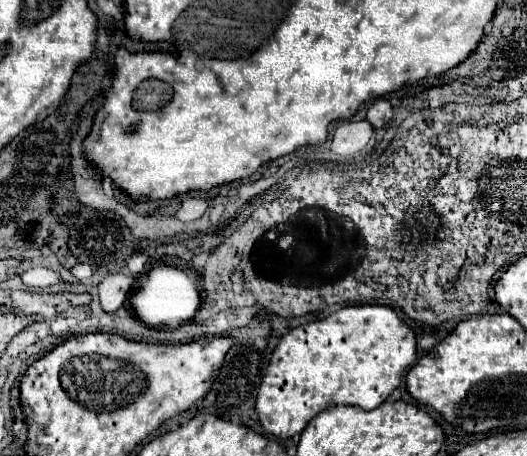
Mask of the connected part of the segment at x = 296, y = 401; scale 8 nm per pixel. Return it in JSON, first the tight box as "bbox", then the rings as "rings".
{"bbox":[255,305,415,439],"rings":[[[349,305],[349,307],[343,307],[343,309],[339,309],[337,313],[325,317],[325,319],[321,319],[321,321],[305,323],[305,325],[301,325],[301,327],[289,331],[289,333],[279,341],[279,345],[273,349],[271,361],[269,361],[269,367],[267,367],[267,373],[265,373],[265,377],[263,377],[263,383],[259,385],[259,393],[257,393],[257,401],[255,401],[255,409],[257,409],[257,415],[259,415],[259,423],[261,423],[261,427],[263,427],[267,433],[275,435],[277,439],[289,439],[289,437],[293,437],[295,433],[301,433],[301,431],[305,429],[305,425],[307,425],[317,413],[321,413],[321,411],[325,411],[325,409],[329,409],[329,407],[335,407],[335,405],[355,405],[355,407],[361,407],[361,409],[371,411],[371,409],[379,407],[379,405],[399,387],[403,375],[407,373],[407,369],[409,369],[413,363],[415,363],[415,335],[413,335],[413,331],[397,317],[395,309],[383,307],[383,305]]]}

